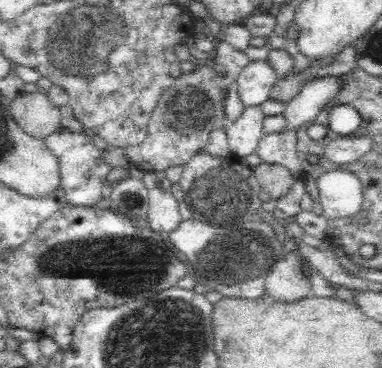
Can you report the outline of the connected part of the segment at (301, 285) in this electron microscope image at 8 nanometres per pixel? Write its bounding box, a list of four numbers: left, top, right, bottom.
[265,251,313,303]

